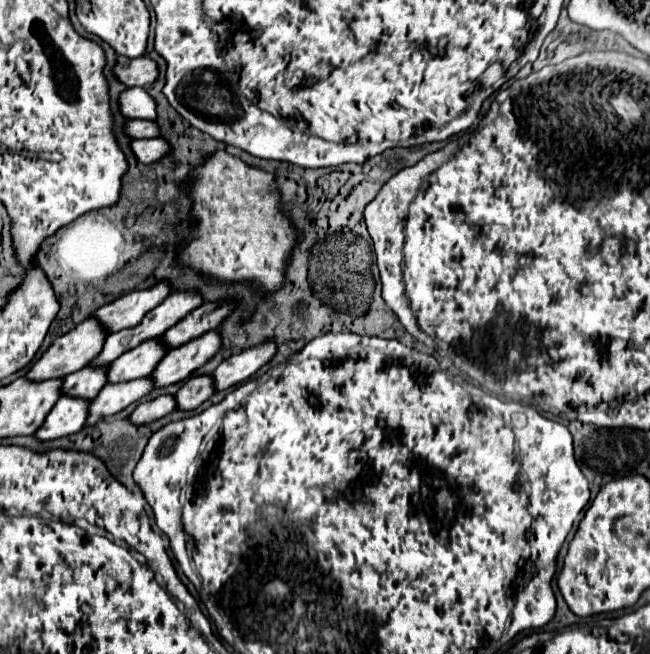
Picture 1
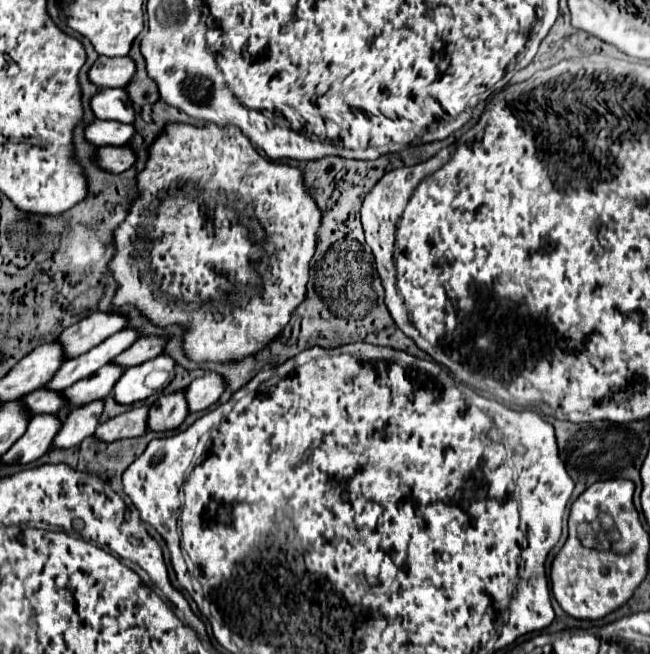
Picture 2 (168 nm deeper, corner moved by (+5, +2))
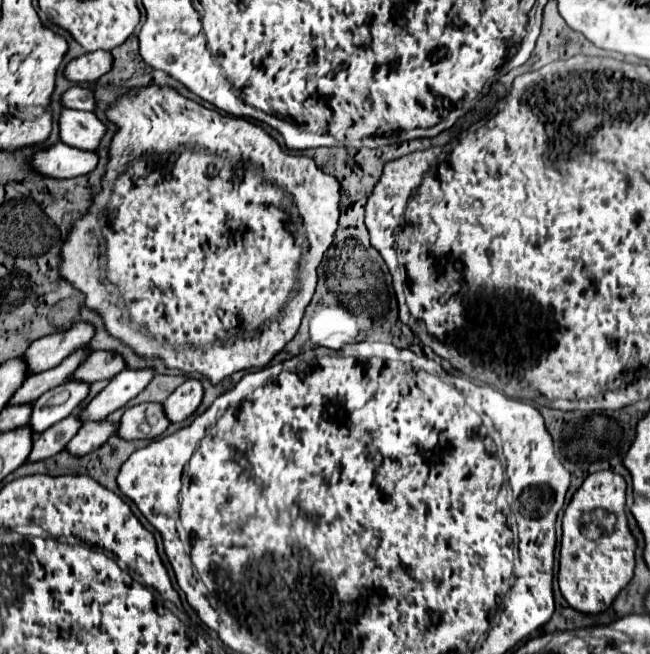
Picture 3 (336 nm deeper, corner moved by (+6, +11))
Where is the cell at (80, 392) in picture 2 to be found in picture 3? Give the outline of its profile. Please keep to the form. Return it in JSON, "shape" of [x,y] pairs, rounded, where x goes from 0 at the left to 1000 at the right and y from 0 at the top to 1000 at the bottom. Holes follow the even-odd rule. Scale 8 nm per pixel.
{"shape":[[[102,583],[98,589],[68,601],[49,619],[49,635],[46,635],[46,644],[43,644],[49,650],[49,662],[62,665],[77,650],[111,635],[117,628],[120,616],[135,604],[135,592],[138,589],[132,589],[132,586]]]}

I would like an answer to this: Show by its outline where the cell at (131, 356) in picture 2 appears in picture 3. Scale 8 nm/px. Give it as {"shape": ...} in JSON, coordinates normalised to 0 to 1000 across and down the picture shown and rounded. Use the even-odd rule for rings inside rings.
{"shape":[[[145,537],[138,546],[129,549],[129,555],[120,558],[117,570],[111,570],[111,583],[129,583],[129,586],[148,586],[157,580],[172,580],[191,564],[191,549],[178,540],[166,537]]]}

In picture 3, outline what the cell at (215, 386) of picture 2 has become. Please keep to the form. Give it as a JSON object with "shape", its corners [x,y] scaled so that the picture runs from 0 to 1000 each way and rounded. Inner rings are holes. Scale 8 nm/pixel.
{"shape":[[[302,580],[283,583],[252,616],[252,635],[258,635],[262,647],[277,647],[292,638],[311,613],[311,589]]]}

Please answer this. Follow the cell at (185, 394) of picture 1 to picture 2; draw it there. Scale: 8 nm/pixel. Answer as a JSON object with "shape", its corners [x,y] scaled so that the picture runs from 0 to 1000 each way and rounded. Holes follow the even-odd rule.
{"shape":[[[282,596],[263,599],[263,602],[248,602],[229,627],[229,654],[238,661],[263,657],[272,654],[285,636],[291,633],[291,621],[285,615]]]}

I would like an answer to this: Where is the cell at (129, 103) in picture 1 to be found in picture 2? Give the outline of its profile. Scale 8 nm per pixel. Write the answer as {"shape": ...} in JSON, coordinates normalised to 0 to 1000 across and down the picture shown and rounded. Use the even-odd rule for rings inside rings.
{"shape":[[[165,135],[140,150],[140,165],[155,183],[180,183],[202,190],[208,180],[208,168],[198,156],[198,144],[192,135]]]}

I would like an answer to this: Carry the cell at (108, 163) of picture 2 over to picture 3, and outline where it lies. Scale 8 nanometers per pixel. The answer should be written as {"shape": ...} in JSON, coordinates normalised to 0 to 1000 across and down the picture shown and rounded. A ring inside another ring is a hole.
{"shape":[[[83,219],[74,228],[65,228],[46,240],[46,255],[80,274],[108,274],[142,261],[151,249],[151,237],[142,231],[111,228],[98,219]]]}

